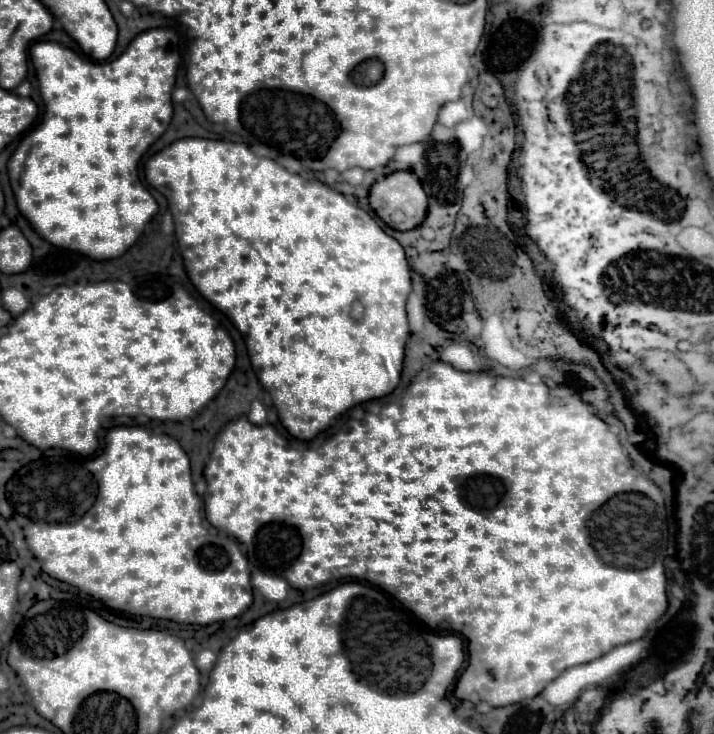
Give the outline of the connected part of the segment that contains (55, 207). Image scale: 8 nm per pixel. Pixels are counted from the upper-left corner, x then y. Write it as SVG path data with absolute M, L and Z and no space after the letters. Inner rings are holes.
M155 28L155 30L141 32L139 36L135 36L131 40L127 50L111 62L87 62L81 56L77 56L73 50L63 48L57 42L35 42L29 50L29 56L31 56L31 62L33 62L33 68L35 68L35 74L37 74L37 80L39 80L41 96L45 100L45 116L43 116L43 122L39 122L37 128L33 128L29 134L25 134L25 138L19 142L17 150L13 152L13 156L7 162L7 172L17 172L19 174L19 180L17 180L19 188L17 188L17 194L15 194L17 208L19 208L21 214L25 214L29 218L31 226L39 232L39 236L43 236L53 246L79 252L79 254L83 254L91 260L117 258L137 240L137 236L143 232L149 218L157 212L155 198L147 192L147 188L139 180L137 164L139 164L143 152L165 132L165 128L171 122L171 116L173 116L171 90L173 90L173 84L175 84L175 72L177 72L177 62L179 62L179 38L173 30L167 30L167 28Z

